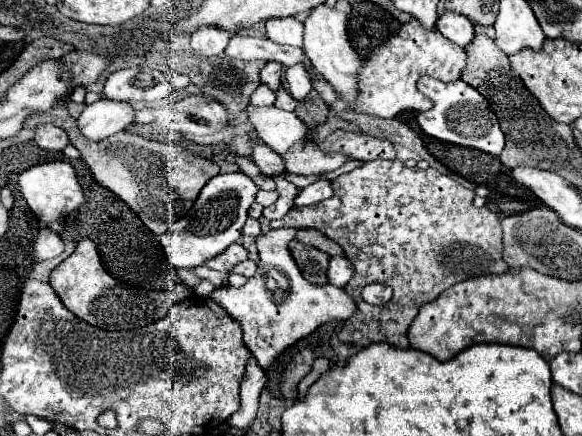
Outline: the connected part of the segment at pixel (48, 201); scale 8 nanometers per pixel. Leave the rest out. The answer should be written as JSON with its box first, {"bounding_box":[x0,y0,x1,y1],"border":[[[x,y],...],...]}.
{"bounding_box":[18,160,84,224],"border":[[[66,160],[36,164],[36,166],[20,172],[18,174],[18,186],[20,186],[20,192],[26,200],[26,204],[30,206],[30,210],[46,224],[50,224],[52,220],[68,216],[72,210],[76,210],[84,204],[82,186],[78,184],[74,168]]]}

